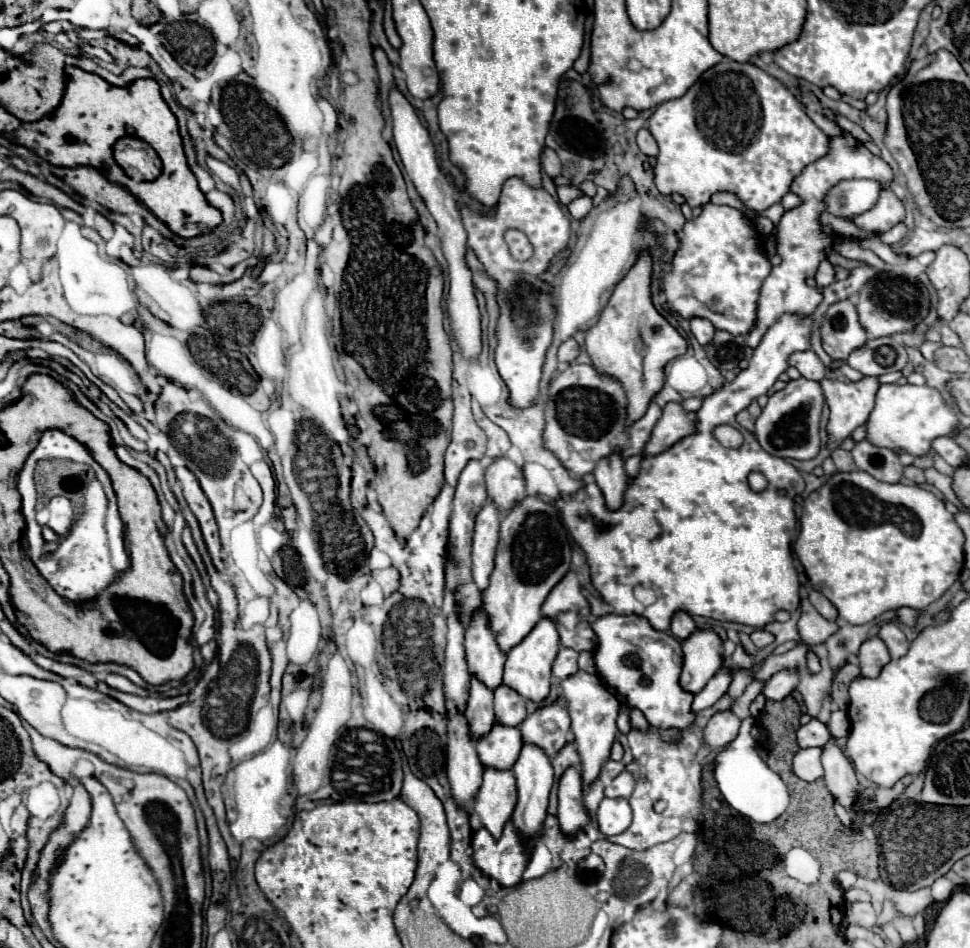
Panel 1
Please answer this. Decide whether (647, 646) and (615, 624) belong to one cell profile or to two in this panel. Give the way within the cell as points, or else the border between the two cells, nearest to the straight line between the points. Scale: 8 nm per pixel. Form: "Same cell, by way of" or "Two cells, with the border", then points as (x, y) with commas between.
Same cell, by way of (641, 648), (610, 641)

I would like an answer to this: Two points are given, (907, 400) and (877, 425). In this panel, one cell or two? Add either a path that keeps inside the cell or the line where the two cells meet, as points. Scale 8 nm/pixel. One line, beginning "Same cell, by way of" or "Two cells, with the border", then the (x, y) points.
Same cell, by way of (892, 410)

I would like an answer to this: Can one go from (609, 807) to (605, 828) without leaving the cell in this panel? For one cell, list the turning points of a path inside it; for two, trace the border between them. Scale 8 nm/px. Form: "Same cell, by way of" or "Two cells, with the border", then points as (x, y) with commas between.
Same cell, by way of (606, 818)

